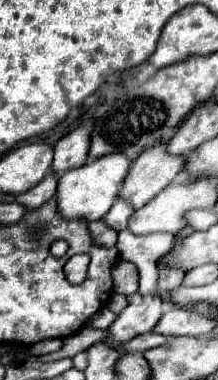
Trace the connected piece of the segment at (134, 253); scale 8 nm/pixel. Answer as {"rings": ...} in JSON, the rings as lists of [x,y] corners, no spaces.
{"rings":[[[124,229],[118,235],[116,247],[120,247],[120,257],[132,261],[140,271],[140,293],[158,293],[158,259],[172,249],[174,235],[170,233],[148,233],[134,235]]]}

